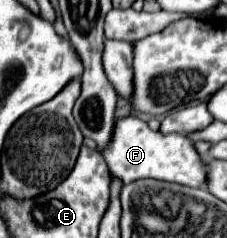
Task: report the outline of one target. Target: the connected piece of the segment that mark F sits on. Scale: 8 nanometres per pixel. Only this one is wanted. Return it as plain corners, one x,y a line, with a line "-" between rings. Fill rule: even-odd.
136,116
116,118
112,140
106,148
100,150
110,174
118,178
122,184
130,184
142,178
154,178
164,182
176,182
192,188
206,186
206,170
204,162
194,150
194,144
184,134
162,134
148,128
148,124

